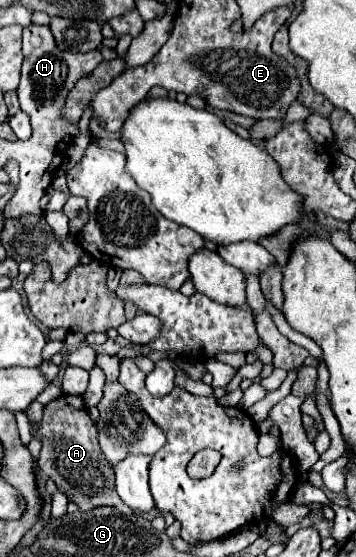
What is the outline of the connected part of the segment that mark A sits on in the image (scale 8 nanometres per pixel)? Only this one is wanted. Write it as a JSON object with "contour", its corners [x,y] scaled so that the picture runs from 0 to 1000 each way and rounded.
{"contour":[[[174,709],[157,720],[135,724],[118,738],[118,756],[90,774],[90,781],[118,795],[107,838],[157,867],[163,882],[174,882],[202,903],[213,903],[230,917],[258,917],[287,907],[326,910],[348,925],[371,925],[371,914],[326,889],[320,871],[320,842],[292,824],[275,803],[275,774],[270,759],[253,752],[230,713]]]}

